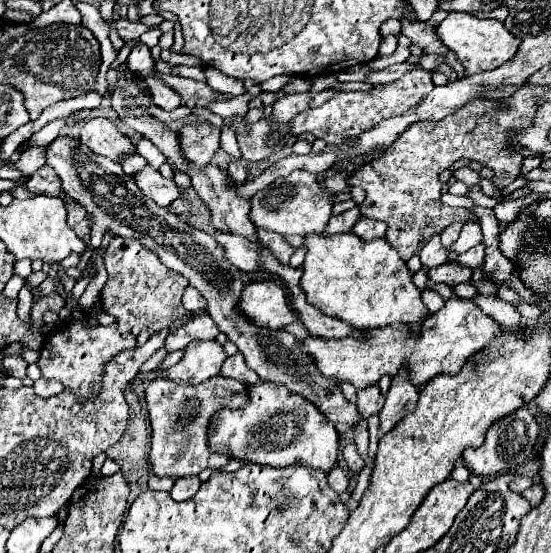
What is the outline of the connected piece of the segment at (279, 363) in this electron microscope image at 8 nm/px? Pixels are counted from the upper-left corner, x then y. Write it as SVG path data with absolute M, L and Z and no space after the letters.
M58 137L56 141L44 147L44 157L46 165L50 165L62 179L64 191L72 199L82 203L88 213L92 213L94 217L90 231L92 249L100 245L102 233L106 229L120 237L140 239L142 245L158 253L160 261L166 261L166 265L176 273L182 273L190 281L190 285L196 287L202 293L202 297L206 297L210 317L220 327L220 331L226 333L234 345L238 345L238 349L246 357L246 365L254 369L258 377L262 377L262 381L274 381L290 389L292 393L298 393L308 401L312 401L320 409L320 413L324 413L334 423L340 435L350 433L354 429L354 425L360 419L358 407L346 401L340 383L336 379L322 377L314 357L302 351L302 343L294 335L280 329L276 331L266 329L264 333L264 327L252 323L238 309L242 289L246 283L242 271L238 271L224 257L222 245L218 245L208 233L178 219L166 207L154 205L154 201L144 197L138 185L122 171L122 165L110 161L108 157L96 155L92 149L86 149L86 145L80 139Z

